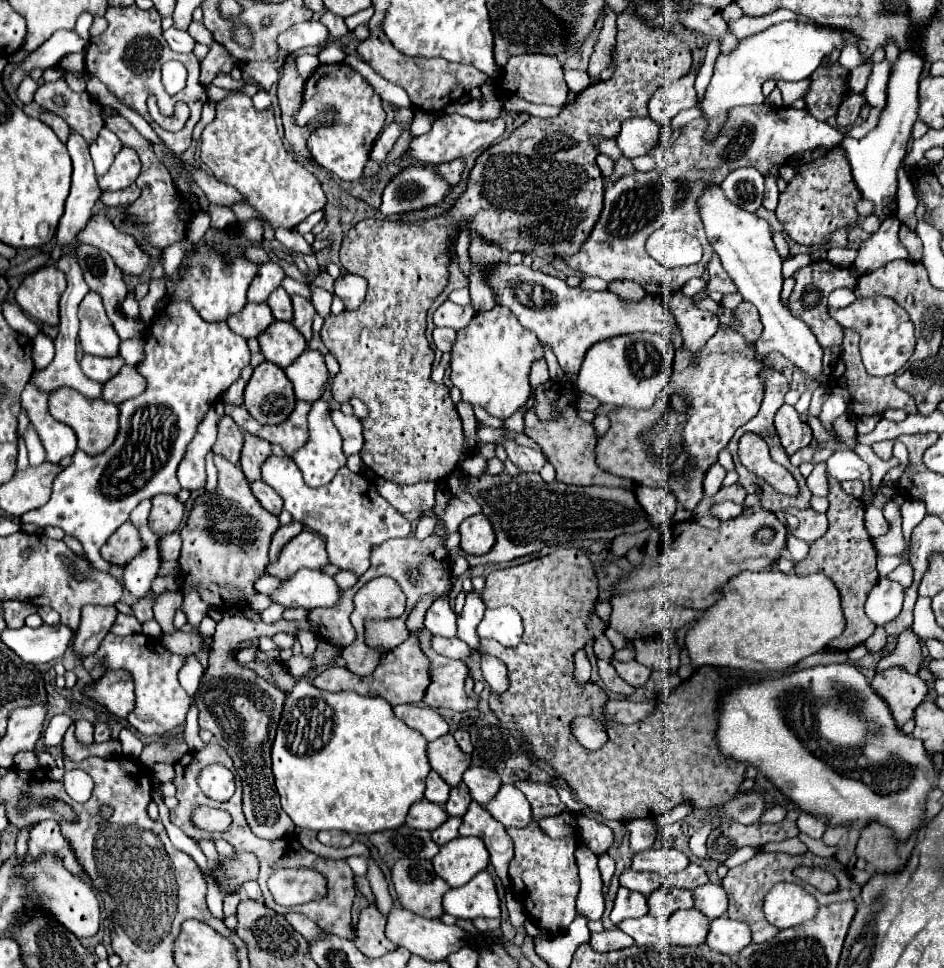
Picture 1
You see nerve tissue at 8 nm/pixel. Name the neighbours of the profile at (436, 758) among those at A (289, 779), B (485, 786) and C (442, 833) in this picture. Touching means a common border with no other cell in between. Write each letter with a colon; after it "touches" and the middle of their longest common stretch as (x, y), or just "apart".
A: touches (426, 756)
B: touches (464, 772)
C: apart

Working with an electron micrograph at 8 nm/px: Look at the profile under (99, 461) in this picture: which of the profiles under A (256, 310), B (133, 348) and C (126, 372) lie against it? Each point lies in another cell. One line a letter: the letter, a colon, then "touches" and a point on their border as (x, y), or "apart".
A: touches (234, 331)
B: touches (144, 352)
C: touches (139, 393)

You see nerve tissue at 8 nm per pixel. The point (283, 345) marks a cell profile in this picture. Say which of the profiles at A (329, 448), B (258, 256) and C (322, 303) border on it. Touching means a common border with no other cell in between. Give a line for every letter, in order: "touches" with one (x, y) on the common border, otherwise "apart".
A: apart
B: apart
C: apart

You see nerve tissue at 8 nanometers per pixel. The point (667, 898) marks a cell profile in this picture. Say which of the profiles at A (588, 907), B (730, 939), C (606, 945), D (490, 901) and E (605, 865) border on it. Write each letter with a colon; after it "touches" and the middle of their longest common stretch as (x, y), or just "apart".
A: apart
B: apart
C: apart
D: apart
E: apart

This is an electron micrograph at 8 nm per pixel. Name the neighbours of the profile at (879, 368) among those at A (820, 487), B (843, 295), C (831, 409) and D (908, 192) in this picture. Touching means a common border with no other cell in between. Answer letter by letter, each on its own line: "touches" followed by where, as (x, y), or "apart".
A: apart
B: touches (843, 306)
C: apart
D: apart

